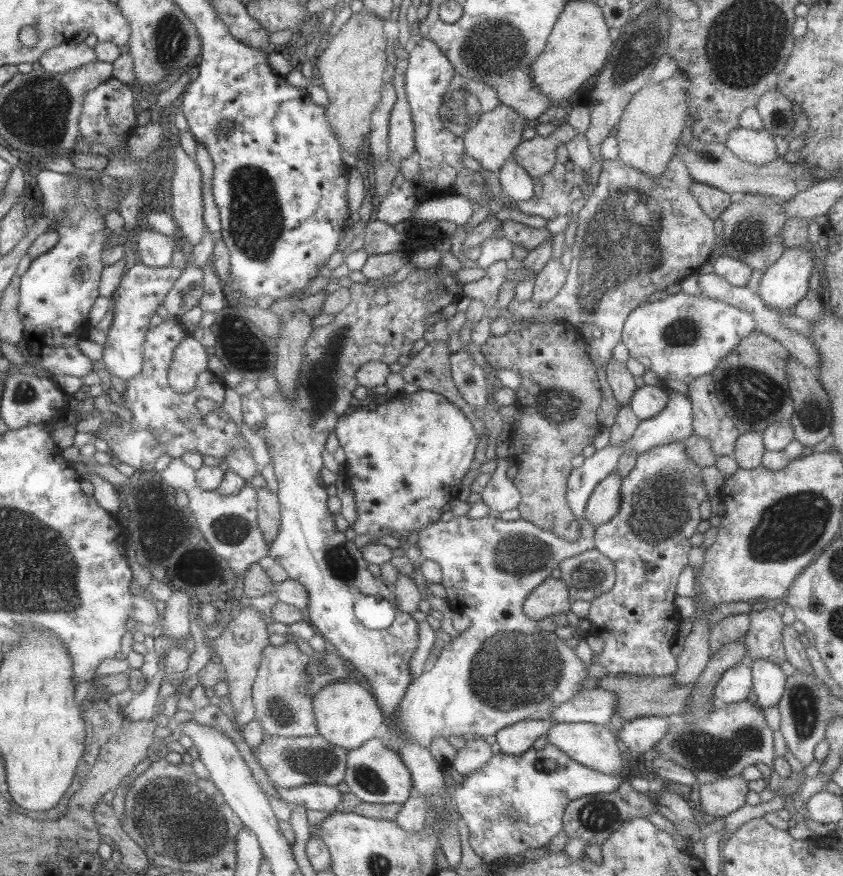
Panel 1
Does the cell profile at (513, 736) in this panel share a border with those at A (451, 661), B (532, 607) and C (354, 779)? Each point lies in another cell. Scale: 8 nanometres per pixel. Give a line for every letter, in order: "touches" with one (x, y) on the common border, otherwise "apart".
A: touches (520, 720)
B: apart
C: apart

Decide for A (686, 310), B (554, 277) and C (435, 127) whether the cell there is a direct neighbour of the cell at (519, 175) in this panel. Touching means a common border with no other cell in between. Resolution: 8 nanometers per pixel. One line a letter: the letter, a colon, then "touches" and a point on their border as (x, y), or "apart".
A: apart
B: apart
C: apart

